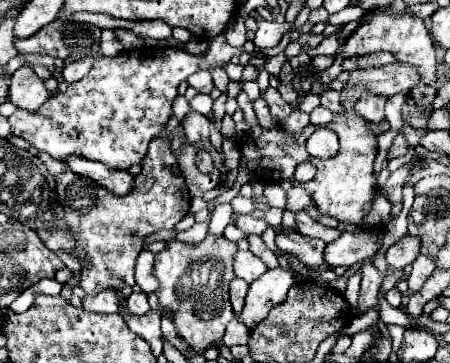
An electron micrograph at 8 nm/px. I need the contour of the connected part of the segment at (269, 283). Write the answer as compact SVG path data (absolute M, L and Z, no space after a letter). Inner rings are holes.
M281 268L267 270L261 278L251 282L247 298L245 298L245 308L239 320L249 330L259 326L267 318L273 306L285 302L287 290L293 286L293 282L295 282L293 272L283 272Z

